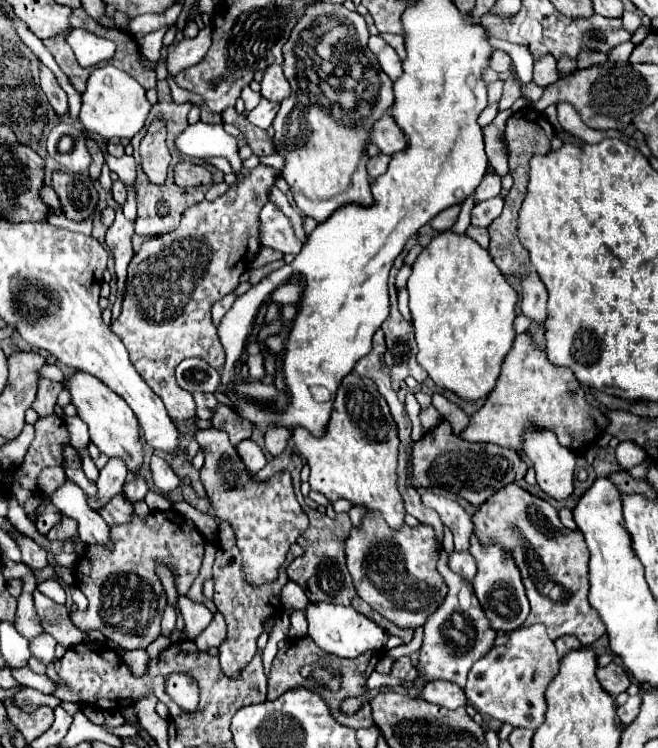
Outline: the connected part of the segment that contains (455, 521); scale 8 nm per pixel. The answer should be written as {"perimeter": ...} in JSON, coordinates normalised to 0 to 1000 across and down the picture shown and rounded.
{"perimeter":[[[650,656],[641,662],[641,672],[647,678],[657,678],[672,699],[687,710],[690,715],[690,731],[693,737],[711,737],[714,731],[714,715],[717,715],[717,697],[714,689],[682,666]]]}

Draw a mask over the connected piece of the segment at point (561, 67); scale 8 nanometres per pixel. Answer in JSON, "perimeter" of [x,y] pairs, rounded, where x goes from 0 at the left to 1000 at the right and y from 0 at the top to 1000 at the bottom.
{"perimeter":[[[856,75],[847,83],[847,91],[851,103],[862,103],[866,100],[866,95],[875,95],[875,92],[878,92],[878,90],[875,90],[875,82],[862,75]]]}

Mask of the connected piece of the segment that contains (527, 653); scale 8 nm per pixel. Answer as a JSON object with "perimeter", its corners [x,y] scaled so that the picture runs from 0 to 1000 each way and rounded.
{"perimeter":[[[824,833],[805,838],[787,838],[772,849],[769,862],[748,865],[736,881],[717,889],[708,910],[708,932],[733,956],[754,959],[781,972],[815,977],[827,967],[830,953],[830,918],[836,905],[848,897],[851,878],[845,876],[839,854],[830,849]]]}

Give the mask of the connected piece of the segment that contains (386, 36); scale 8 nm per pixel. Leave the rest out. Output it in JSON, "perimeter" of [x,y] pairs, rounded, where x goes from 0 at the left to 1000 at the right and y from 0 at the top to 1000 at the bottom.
{"perimeter":[[[581,44],[578,47],[584,55],[590,55],[599,66],[602,66],[602,71],[608,74],[608,79],[614,79],[617,76],[617,68],[614,68],[614,55],[611,55],[611,49],[608,47],[596,47],[596,44]]]}

